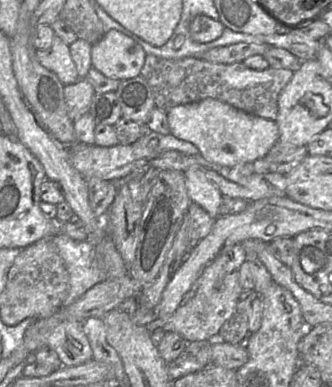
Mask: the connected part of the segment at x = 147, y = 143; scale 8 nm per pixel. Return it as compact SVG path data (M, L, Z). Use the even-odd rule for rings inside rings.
M155 131L148 132L134 143L133 162L148 162L161 155L165 151L175 150L186 155L199 154L198 148L192 143L179 139L174 135L161 134Z

